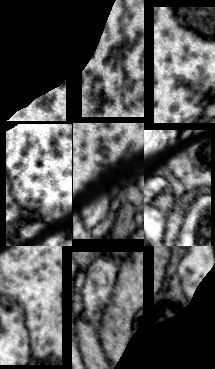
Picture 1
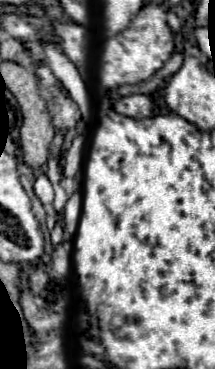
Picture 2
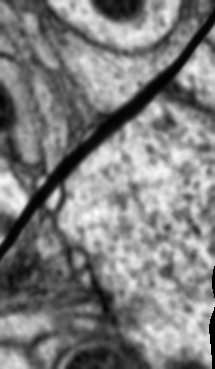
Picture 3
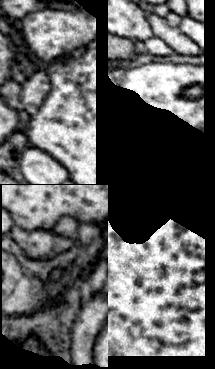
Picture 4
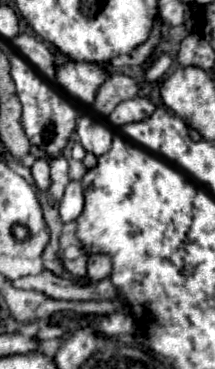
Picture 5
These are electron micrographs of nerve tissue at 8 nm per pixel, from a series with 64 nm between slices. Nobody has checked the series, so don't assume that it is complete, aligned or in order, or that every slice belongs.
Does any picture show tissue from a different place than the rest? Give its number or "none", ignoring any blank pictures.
none

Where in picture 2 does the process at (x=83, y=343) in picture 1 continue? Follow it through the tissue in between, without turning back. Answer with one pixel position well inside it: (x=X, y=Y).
(x=10, y=50)

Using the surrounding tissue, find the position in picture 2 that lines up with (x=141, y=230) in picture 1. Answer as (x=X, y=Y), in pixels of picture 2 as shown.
(x=44, y=164)

